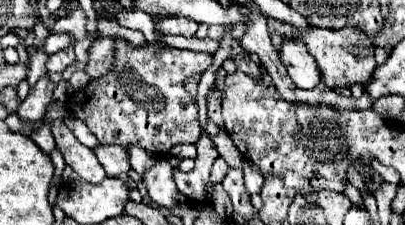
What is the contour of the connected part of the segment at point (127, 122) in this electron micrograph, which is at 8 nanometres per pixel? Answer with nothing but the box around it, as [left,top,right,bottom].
[69,37,213,157]

